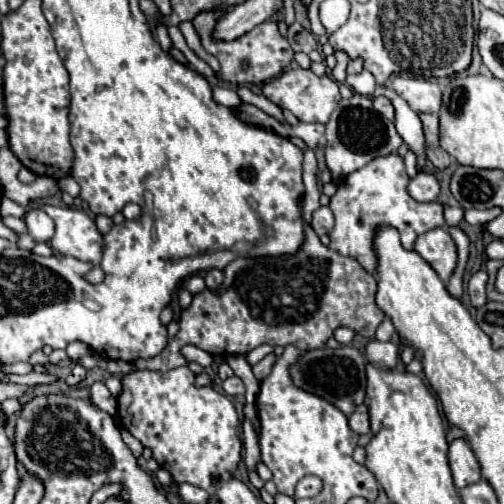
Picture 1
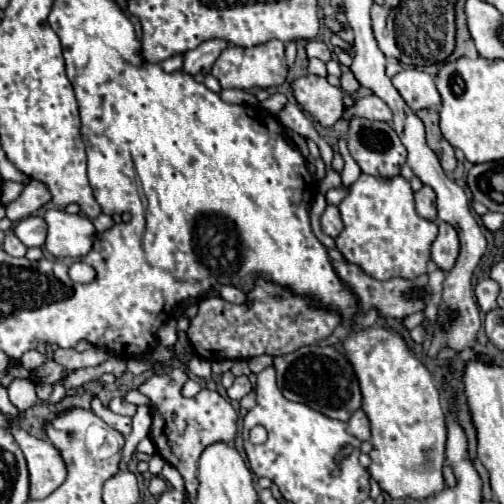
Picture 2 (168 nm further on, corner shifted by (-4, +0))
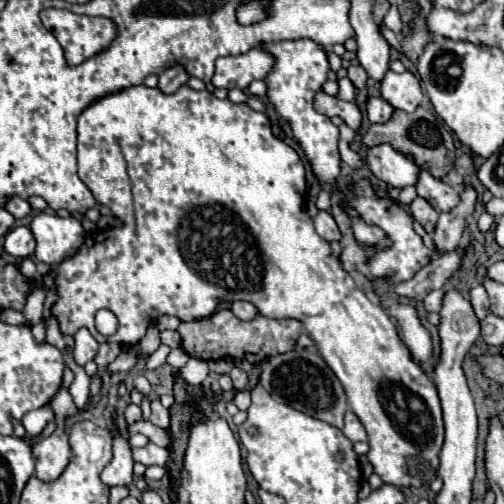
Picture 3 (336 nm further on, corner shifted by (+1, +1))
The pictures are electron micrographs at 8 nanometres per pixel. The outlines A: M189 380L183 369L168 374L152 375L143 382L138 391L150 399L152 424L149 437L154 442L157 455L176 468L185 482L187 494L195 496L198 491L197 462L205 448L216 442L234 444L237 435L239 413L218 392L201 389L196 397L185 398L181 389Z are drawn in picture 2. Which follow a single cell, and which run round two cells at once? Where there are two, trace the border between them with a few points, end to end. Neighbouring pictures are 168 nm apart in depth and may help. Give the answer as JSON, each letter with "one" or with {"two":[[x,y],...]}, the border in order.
{"A":"one"}

